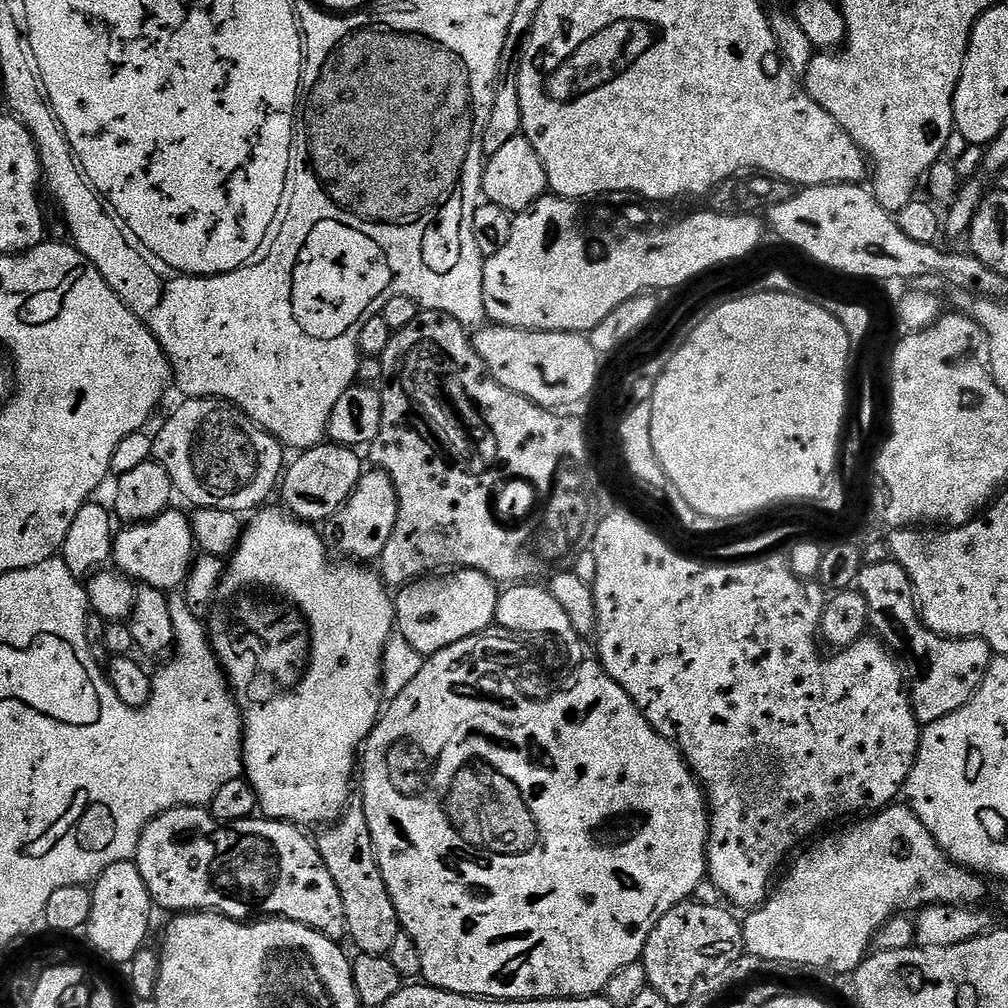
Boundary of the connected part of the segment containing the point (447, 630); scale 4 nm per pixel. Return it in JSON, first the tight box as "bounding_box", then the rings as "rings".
{"bounding_box":[395,568,497,658],"rings":[[[462,568],[417,578],[395,593],[395,627],[426,658],[459,640],[479,637],[496,619],[497,585],[478,570]]]}

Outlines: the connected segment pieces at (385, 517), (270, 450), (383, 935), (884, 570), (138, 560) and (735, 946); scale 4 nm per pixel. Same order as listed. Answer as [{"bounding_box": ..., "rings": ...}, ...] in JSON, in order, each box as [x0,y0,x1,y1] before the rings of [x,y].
[{"bounding_box":[326,471,398,562],"rings":[[[371,471],[361,475],[350,498],[327,525],[326,536],[331,547],[352,562],[379,561],[382,550],[386,550],[386,542],[390,542],[390,534],[394,534],[394,522],[398,522],[398,496],[392,479],[382,471]]]},{"bounding_box":[152,398,286,514],"rings":[[[188,398],[168,416],[168,421],[152,436],[152,459],[162,465],[177,493],[180,492],[196,508],[217,508],[237,514],[252,514],[269,503],[268,495],[277,491],[286,468],[283,444],[259,428],[241,408],[225,400]]]},{"bounding_box":[314,803,402,956],"rings":[[[349,803],[344,815],[321,832],[324,833],[320,837],[317,835],[314,843],[326,870],[330,870],[330,878],[334,878],[334,886],[338,886],[338,894],[342,894],[347,939],[352,939],[357,953],[387,956],[402,929],[398,910],[394,910],[394,902],[390,902],[390,890],[386,890],[386,882],[382,879],[363,803]]]},{"bounding_box":[854,559,994,726],"rings":[[[889,559],[873,565],[863,565],[854,587],[866,600],[869,629],[875,633],[885,648],[894,653],[906,673],[906,688],[910,693],[910,703],[916,715],[916,721],[922,726],[933,724],[938,722],[938,718],[946,718],[946,714],[954,714],[954,710],[962,710],[962,706],[966,706],[978,690],[978,686],[983,682],[993,662],[994,653],[991,646],[976,636],[957,640],[951,636],[939,636],[937,632],[927,628],[920,618],[916,592],[912,589],[910,578],[897,560]]]},{"bounding_box":[112,510,196,593],"rings":[[[165,510],[153,520],[141,524],[128,524],[117,531],[112,546],[112,560],[115,567],[125,576],[145,588],[157,588],[171,593],[180,590],[192,568],[196,542],[192,539],[192,522],[187,515]]]},{"bounding_box":[642,902,744,1006],"rings":[[[697,902],[682,903],[667,912],[658,922],[658,926],[650,930],[650,938],[646,938],[642,963],[648,979],[647,987],[662,994],[669,1006],[682,1006],[692,999],[699,980],[704,980],[707,976],[716,976],[719,972],[727,973],[732,963],[744,952],[744,930],[741,921],[735,920],[731,914],[733,915],[727,907],[702,905]]]}]

